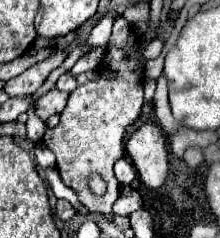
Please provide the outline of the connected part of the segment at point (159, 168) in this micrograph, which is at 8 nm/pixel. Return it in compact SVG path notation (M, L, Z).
M143 124L127 142L127 154L135 168L139 170L139 178L149 188L163 186L169 174L167 140L157 124Z

